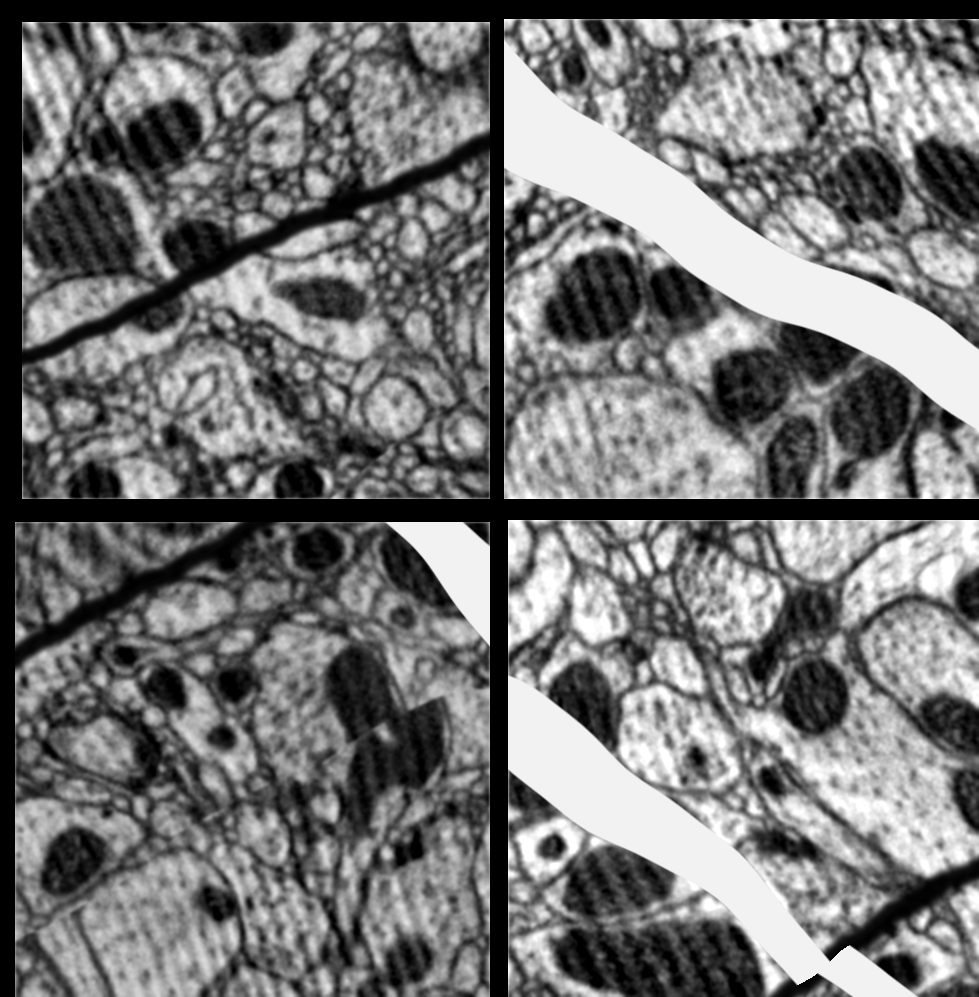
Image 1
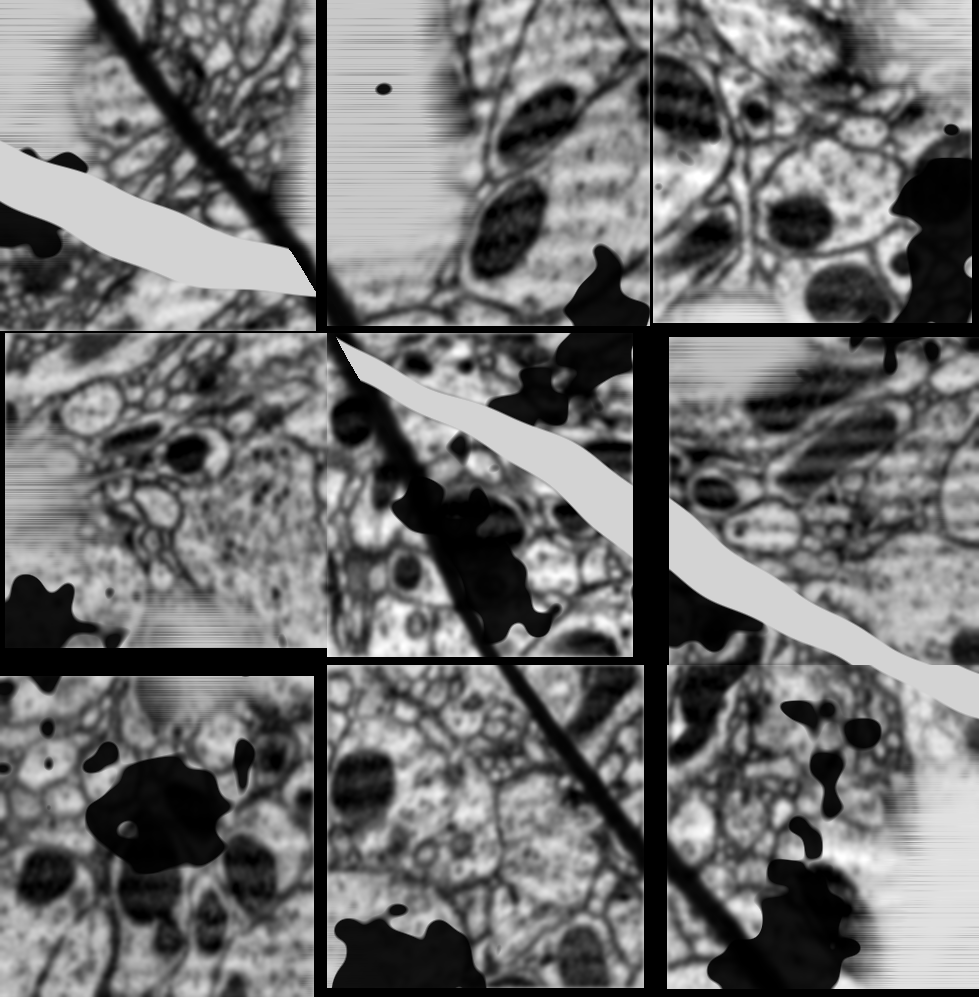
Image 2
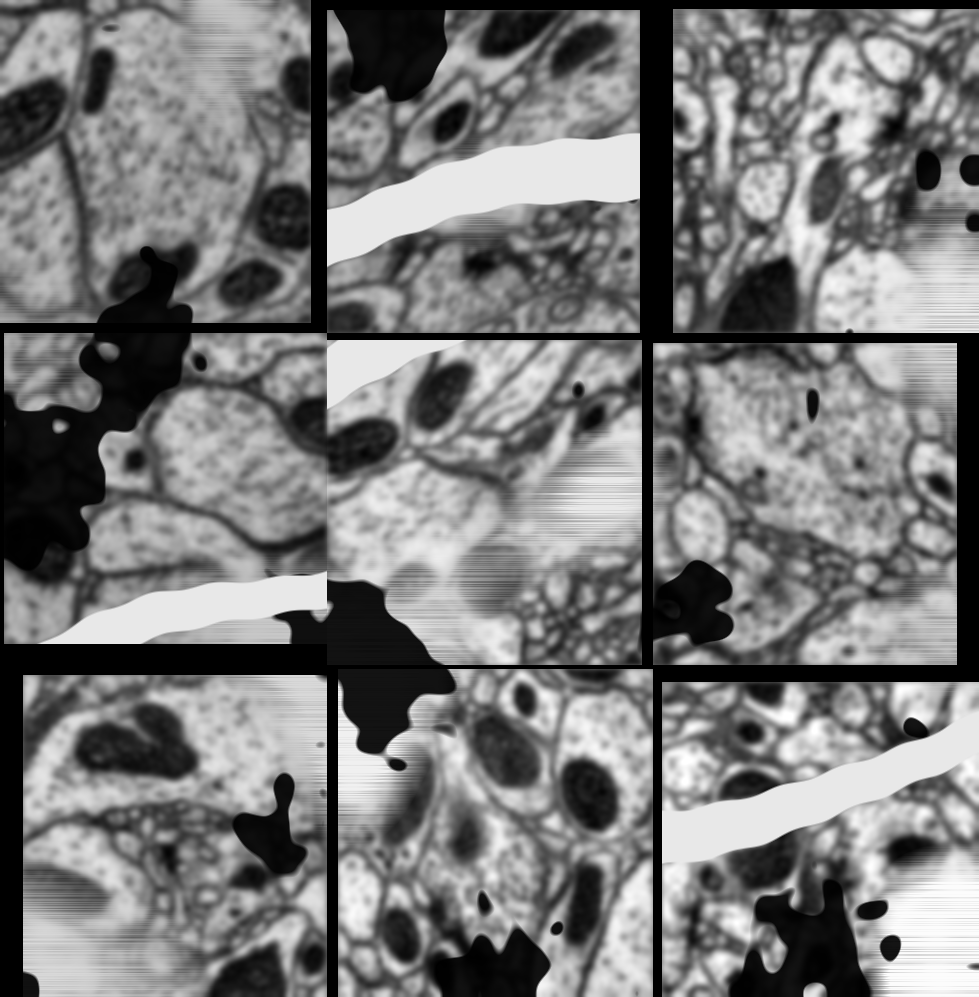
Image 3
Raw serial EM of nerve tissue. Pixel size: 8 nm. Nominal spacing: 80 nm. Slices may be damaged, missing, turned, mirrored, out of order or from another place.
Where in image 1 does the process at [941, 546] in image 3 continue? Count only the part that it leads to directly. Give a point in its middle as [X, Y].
[843, 53]

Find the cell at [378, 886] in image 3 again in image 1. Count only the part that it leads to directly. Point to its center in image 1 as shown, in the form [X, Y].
[180, 611]

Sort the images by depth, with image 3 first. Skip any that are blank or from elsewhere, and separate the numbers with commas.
3, 2, 1

